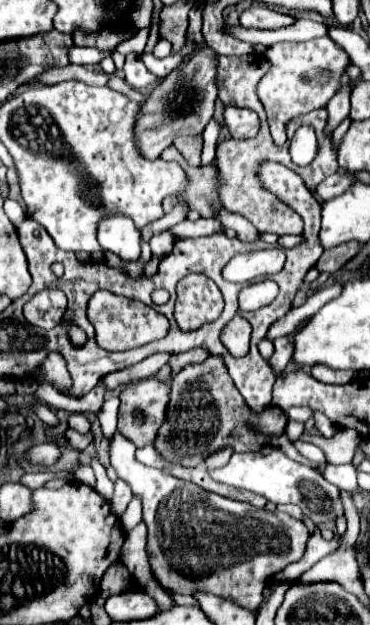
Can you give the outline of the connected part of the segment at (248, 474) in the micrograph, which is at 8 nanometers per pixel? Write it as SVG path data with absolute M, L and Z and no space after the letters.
M267 445L257 453L233 453L233 457L229 459L229 463L225 467L207 469L207 473L217 483L253 491L257 495L263 495L271 503L277 503L277 505L295 503L301 507L303 515L315 523L315 527L319 527L321 523L327 523L327 521L335 521L337 517L341 517L345 513L343 503L341 503L341 493L335 485L325 481L315 469L303 467L301 463L291 461L277 447Z

